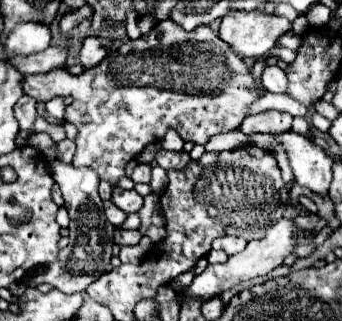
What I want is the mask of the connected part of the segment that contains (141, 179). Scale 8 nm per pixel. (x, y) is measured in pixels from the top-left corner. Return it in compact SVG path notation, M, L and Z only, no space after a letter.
M138 163L134 173L132 173L132 181L134 183L150 183L150 171L152 167L146 165L146 163Z

